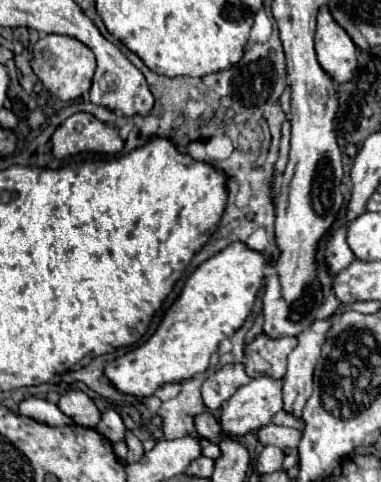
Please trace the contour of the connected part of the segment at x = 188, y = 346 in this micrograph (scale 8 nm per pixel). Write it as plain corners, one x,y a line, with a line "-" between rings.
233,242
213,258
205,260
201,266
195,268
195,272
185,280
185,286
177,300
171,304
171,308
165,312
161,318
155,334
143,342
141,346
133,348
131,352
115,358
113,362
105,364
105,376
117,388
121,394
131,394
131,396
153,396
161,386
165,384
175,384
193,378
195,374
203,374
209,368
209,358
217,350
219,342
223,338
233,336
237,328
247,320
251,314
255,296
263,284
263,268
267,266
267,260
263,254
249,250
243,242

